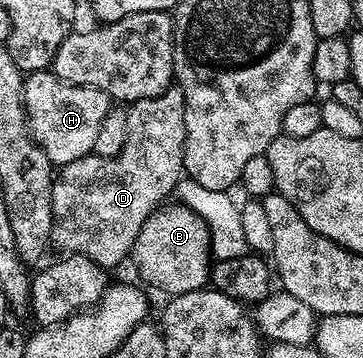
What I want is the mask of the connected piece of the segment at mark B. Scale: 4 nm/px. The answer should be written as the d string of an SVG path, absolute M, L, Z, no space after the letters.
M182 204L175 206L164 205L155 213L150 214L137 236L129 255L130 261L135 261L135 270L151 286L156 286L159 290L164 290L167 296L202 290L208 285L211 277L213 259L211 257L211 234L198 216Z

